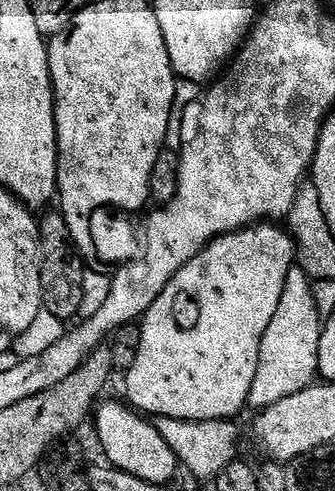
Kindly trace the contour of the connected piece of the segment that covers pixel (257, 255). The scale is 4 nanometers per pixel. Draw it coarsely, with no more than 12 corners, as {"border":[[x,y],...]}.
{"border":[[212,239],[140,320],[149,417],[233,419],[297,247]]}

